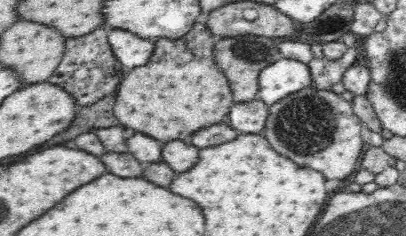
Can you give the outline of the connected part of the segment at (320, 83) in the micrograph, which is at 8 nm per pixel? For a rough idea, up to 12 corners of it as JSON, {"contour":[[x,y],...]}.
{"contour":[[348,48],[343,57],[329,61],[314,57],[308,66],[311,88],[331,91],[361,56]]}

